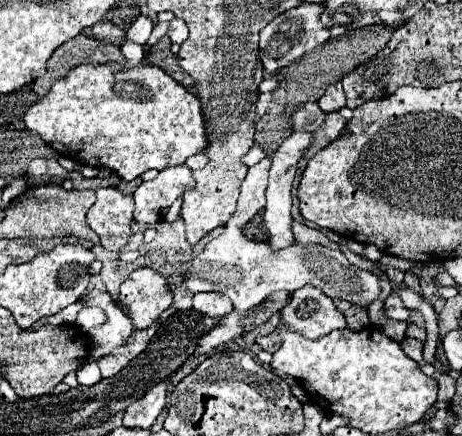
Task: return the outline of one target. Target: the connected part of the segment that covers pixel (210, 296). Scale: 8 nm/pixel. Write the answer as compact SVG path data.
M201 292L193 298L193 308L199 314L207 314L209 318L223 318L233 310L231 300L219 292Z

